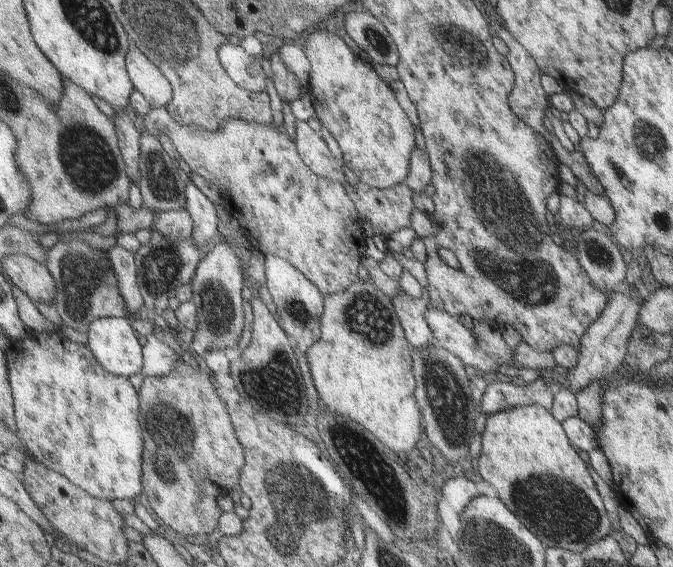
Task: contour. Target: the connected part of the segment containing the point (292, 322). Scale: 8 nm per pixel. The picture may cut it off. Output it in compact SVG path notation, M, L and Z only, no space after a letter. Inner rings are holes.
M268 255L265 258L265 265L266 284L276 306L279 326L289 338L293 338L297 350L305 354L315 341L320 340L320 317L324 310L323 294L302 271L298 271L282 258Z

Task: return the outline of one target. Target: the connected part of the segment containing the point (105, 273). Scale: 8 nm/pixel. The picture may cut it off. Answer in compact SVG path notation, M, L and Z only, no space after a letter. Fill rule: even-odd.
M79 241L57 242L57 246L49 252L49 266L57 282L57 310L64 324L87 334L90 324L100 318L119 318L128 314L119 280L106 252L93 250Z

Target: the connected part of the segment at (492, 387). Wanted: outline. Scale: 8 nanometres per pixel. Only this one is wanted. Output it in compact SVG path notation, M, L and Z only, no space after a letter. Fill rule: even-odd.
M502 377L487 383L477 410L485 416L499 412L499 410L526 407L527 405L539 405L549 410L554 394L543 384L541 379L536 379L523 386L517 386Z

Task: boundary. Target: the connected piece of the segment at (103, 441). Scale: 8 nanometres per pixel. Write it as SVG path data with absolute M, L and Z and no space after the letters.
M59 331L43 334L32 332L24 341L13 341L12 346L13 354L7 356L7 360L18 430L33 458L51 470L61 471L63 476L96 498L113 502L133 498L144 500L145 430L135 385L129 382L127 376L108 371L87 344L81 346L61 338Z

